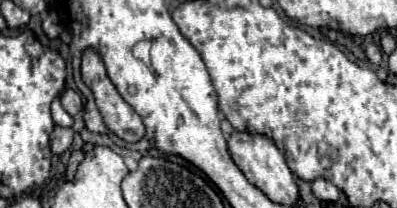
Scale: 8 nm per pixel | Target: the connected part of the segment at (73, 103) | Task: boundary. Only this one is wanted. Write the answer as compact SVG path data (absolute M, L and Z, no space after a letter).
M66 89L64 93L62 93L62 97L60 97L60 101L62 101L62 107L74 117L78 111L82 111L82 97L76 93L76 91L72 91L72 89Z

